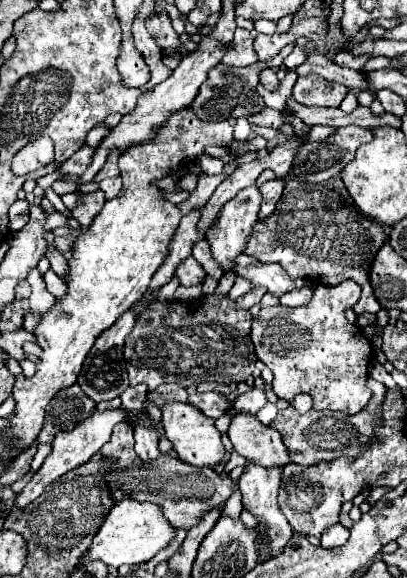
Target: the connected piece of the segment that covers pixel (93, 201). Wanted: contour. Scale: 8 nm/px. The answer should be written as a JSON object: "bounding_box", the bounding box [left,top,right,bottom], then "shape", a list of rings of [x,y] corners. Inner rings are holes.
{"bounding_box":[72,190,106,230],"shape":[[[96,190],[94,194],[84,194],[80,198],[78,208],[72,210],[72,216],[82,224],[84,230],[88,230],[90,224],[94,222],[94,218],[100,214],[104,202],[106,202],[106,196],[104,196],[102,190]]]}

